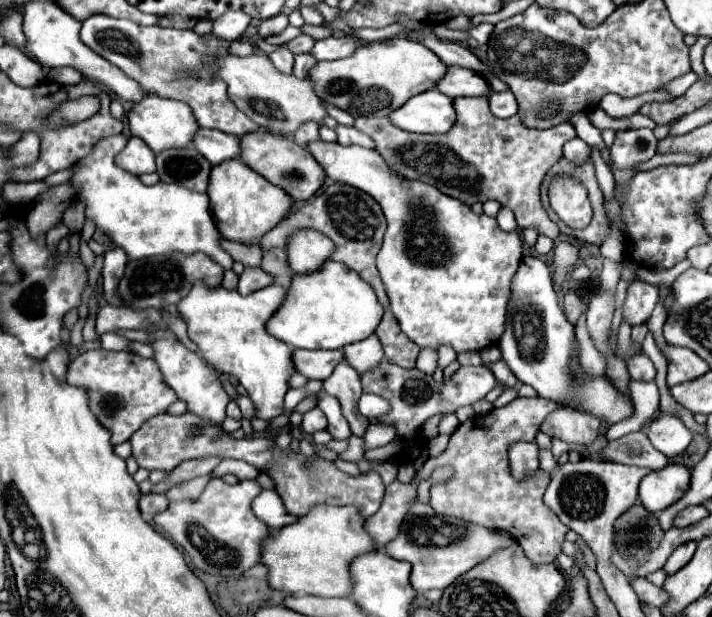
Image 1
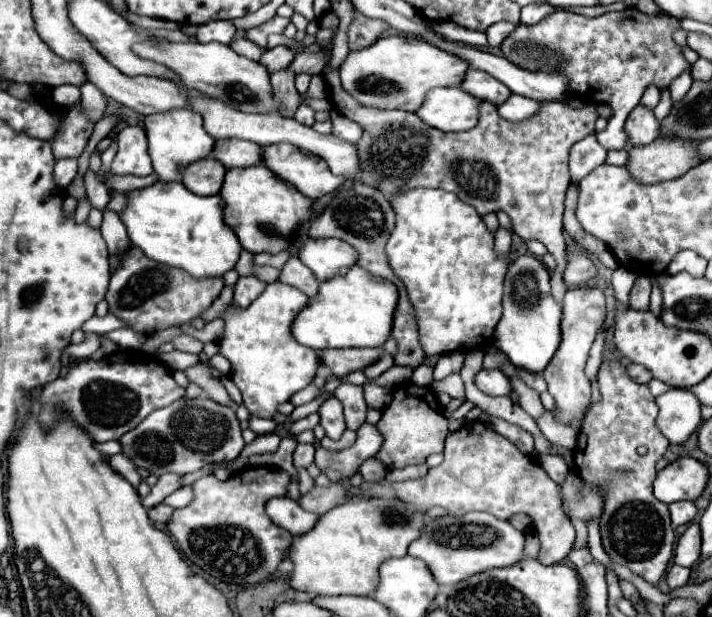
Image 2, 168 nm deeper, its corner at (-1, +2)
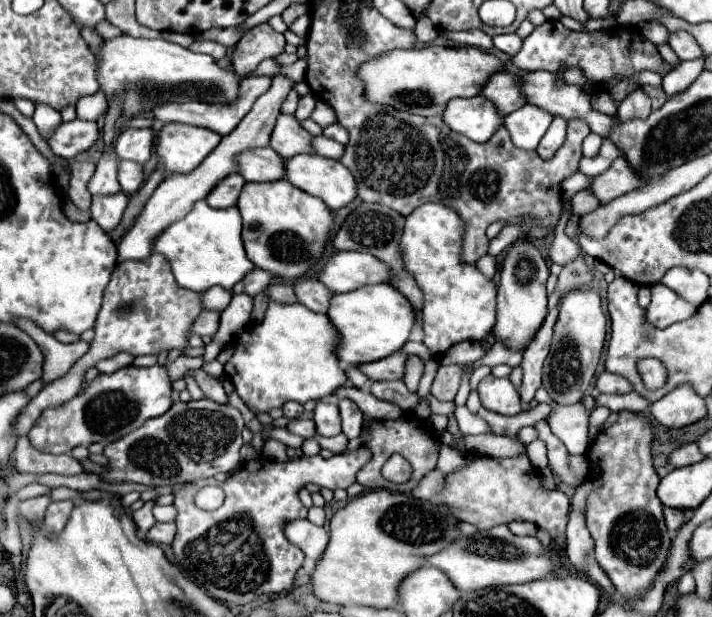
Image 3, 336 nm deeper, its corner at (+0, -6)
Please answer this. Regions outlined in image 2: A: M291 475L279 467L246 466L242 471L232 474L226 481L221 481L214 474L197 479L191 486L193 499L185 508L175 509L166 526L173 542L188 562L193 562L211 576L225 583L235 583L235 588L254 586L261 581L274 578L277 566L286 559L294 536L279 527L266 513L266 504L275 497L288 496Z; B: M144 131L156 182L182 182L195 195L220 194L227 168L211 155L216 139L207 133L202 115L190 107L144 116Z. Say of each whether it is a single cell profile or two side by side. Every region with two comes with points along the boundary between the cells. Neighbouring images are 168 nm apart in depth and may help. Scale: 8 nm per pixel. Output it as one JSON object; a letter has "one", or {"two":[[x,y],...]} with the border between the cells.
{"A":"one","B":{"two":[[211,155],[187,165],[181,171],[182,181]]}}

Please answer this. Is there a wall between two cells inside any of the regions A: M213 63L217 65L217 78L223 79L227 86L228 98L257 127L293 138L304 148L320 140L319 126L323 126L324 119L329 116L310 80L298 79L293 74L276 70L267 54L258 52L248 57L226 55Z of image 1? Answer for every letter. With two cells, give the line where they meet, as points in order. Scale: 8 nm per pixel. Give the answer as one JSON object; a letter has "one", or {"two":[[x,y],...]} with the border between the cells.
{"A":{"two":[[319,125],[313,121],[304,122],[295,131],[293,137]]}}

